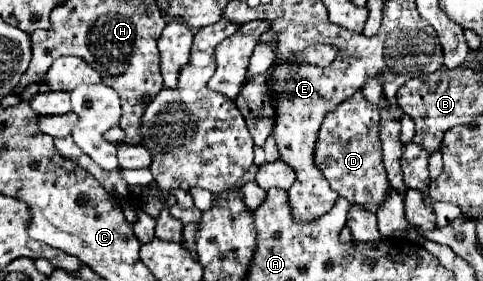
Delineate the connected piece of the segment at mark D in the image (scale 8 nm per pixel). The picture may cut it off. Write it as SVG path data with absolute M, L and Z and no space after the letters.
M354 93L346 105L338 105L334 113L328 113L318 133L314 159L326 175L330 187L340 197L346 197L350 203L358 203L376 213L378 203L390 189L378 145L378 107L366 103L362 93Z

